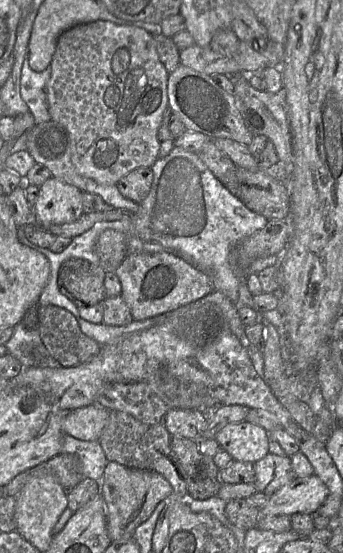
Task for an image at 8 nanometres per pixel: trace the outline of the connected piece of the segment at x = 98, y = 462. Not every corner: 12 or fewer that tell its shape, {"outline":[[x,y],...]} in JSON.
{"outline":[[65,434],[61,453],[83,478],[102,480],[108,460],[98,440]]}

